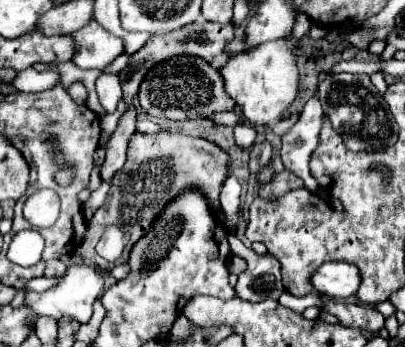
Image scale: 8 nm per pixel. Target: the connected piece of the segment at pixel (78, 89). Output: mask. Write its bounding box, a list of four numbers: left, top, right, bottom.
[68,82,86,104]

